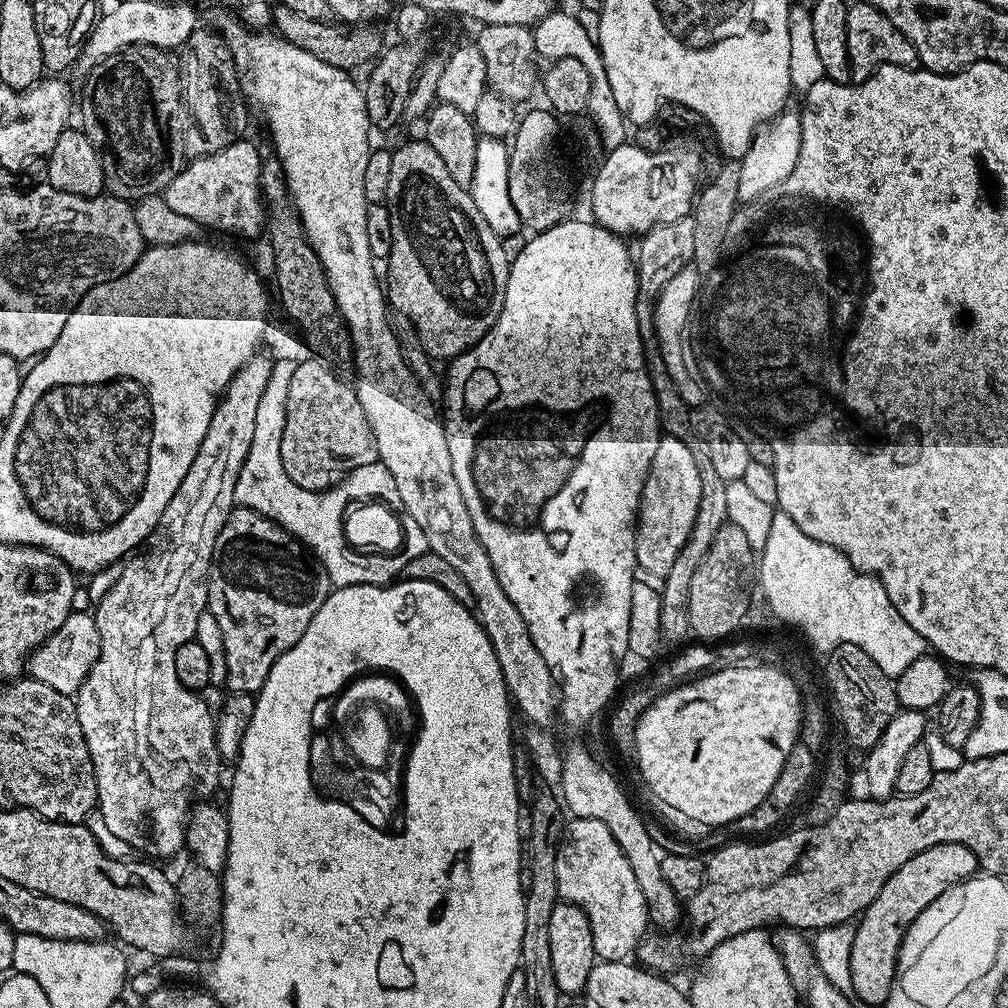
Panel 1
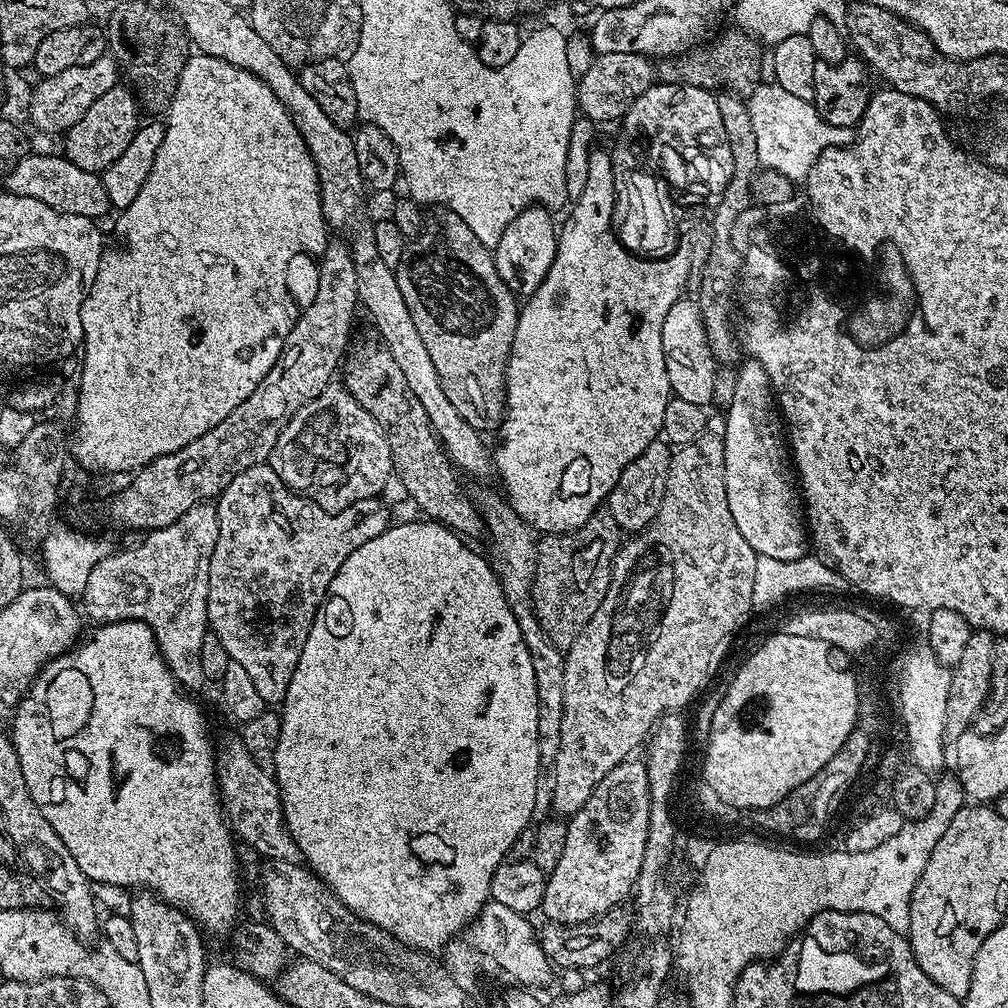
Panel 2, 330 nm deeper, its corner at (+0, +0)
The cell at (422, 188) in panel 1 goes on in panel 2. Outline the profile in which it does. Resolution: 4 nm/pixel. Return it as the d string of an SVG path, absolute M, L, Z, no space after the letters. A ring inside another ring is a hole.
M436 210L433 216L427 217L426 223L418 237L420 253L405 251L402 263L398 268L396 281L402 290L406 310L414 318L414 326L422 336L426 354L438 370L442 390L450 398L454 410L462 414L470 426L482 434L495 433L506 411L506 381L504 375L508 369L510 350L516 333L516 323L520 317L518 297L502 282L496 269L496 257L458 218L458 214L447 210Z

